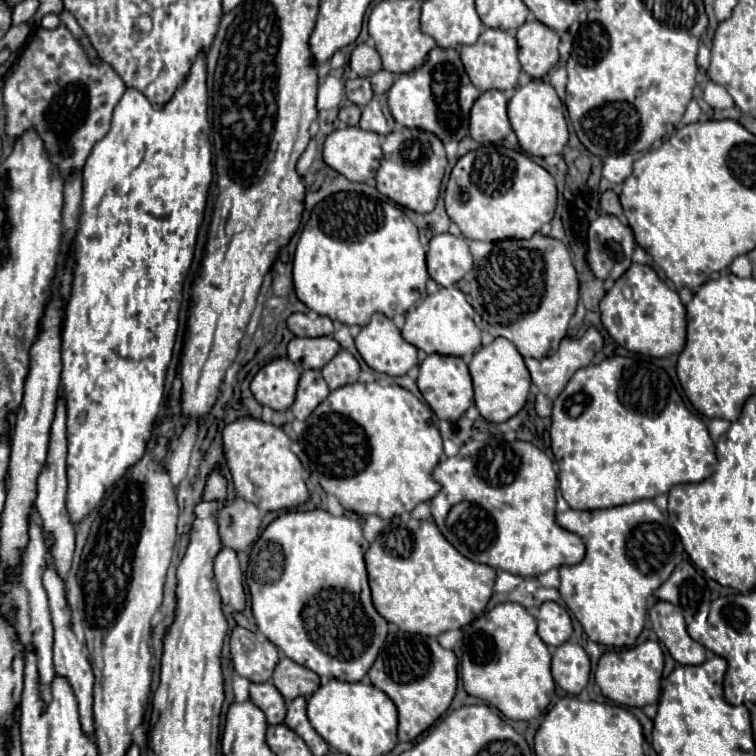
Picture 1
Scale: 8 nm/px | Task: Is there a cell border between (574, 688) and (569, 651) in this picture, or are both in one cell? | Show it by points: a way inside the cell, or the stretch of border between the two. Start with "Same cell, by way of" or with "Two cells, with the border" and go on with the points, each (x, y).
Same cell, by way of (572, 682), (577, 678), (586, 665)

